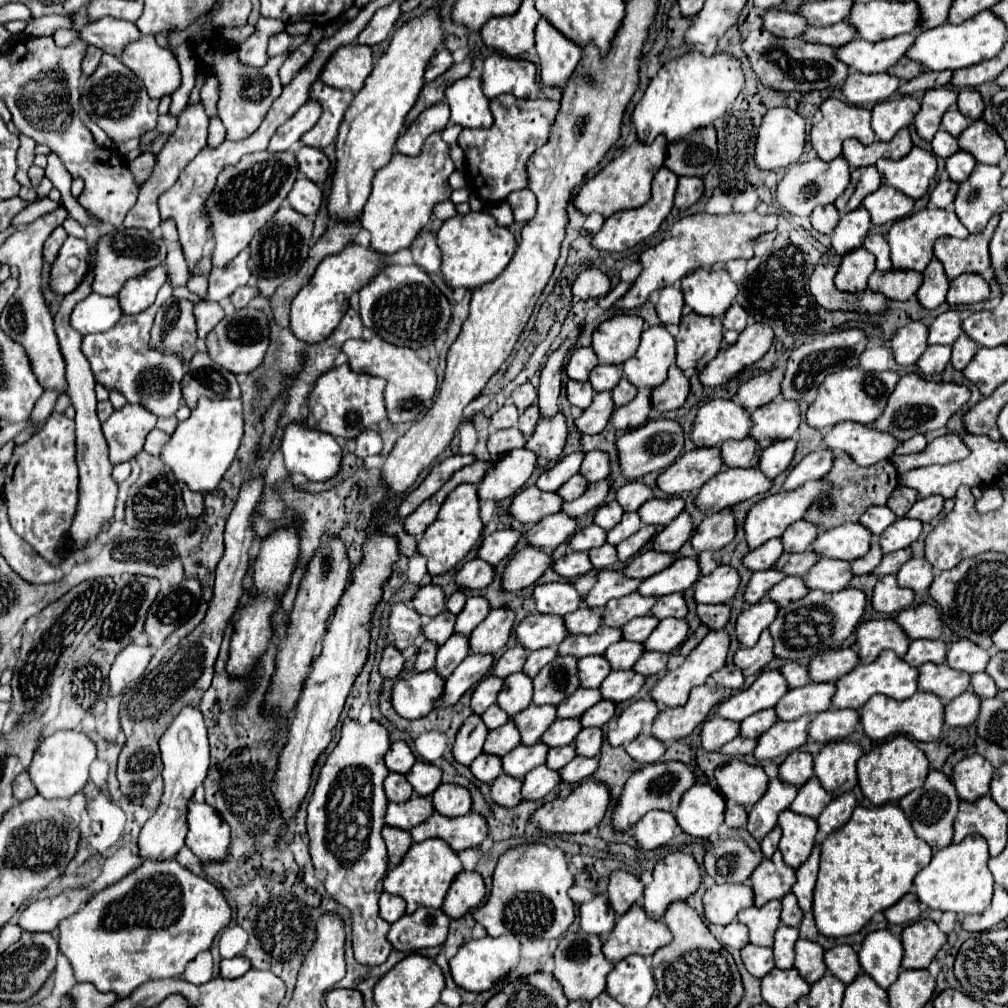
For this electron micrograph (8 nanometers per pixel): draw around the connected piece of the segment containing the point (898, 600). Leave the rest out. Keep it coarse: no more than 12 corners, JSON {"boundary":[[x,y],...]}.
{"boundary":[[895,575],[877,581],[875,611],[891,615],[911,607],[913,591],[901,589]]}

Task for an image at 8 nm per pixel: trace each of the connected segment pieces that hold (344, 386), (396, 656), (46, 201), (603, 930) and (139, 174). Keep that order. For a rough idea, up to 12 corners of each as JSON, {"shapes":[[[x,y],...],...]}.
{"shapes":[[[335,367],[309,395],[307,427],[355,439],[387,417],[385,379]],[[387,643],[381,653],[379,675],[397,677],[403,669],[403,655]],[[48,197],[26,207],[11,222],[16,228],[62,206]],[[605,895],[581,905],[581,929],[609,935],[615,911]],[[143,153],[127,163],[137,187],[151,177],[157,155]]]}

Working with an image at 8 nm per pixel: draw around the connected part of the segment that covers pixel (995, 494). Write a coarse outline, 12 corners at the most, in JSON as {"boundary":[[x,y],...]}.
{"boundary":[[985,489],[977,511],[993,511],[1003,505],[999,489]]}

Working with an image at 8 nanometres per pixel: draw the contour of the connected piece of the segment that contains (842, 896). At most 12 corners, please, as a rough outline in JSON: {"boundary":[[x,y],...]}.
{"boundary":[[899,805],[855,807],[821,843],[819,933],[857,933],[933,851]]}

